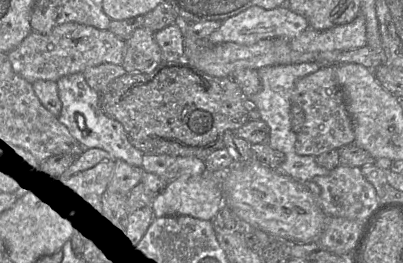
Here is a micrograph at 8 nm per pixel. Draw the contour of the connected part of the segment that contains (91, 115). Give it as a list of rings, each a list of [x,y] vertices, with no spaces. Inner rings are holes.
[[[82,73],[63,76],[56,83],[62,103],[58,120],[66,126],[84,149],[100,148],[108,152],[115,160],[121,159],[132,166],[142,166],[144,153],[129,142],[122,124],[102,111],[99,105],[99,93],[87,84]]]

